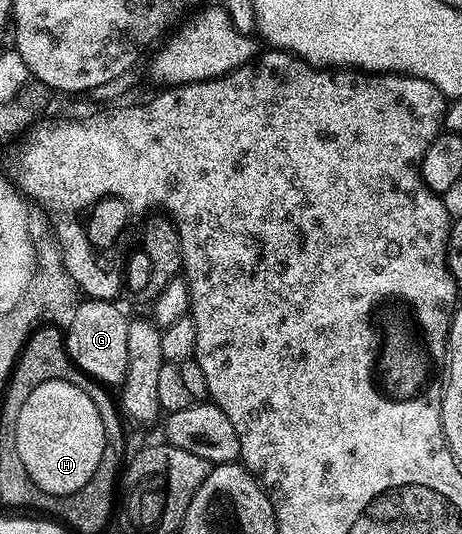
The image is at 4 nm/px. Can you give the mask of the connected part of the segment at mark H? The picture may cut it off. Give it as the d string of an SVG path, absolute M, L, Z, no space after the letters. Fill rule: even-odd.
M47 380L42 382L22 402L22 410L18 410L19 427L16 429L17 458L26 466L26 474L41 490L49 491L53 496L72 496L82 486L89 484L102 462L102 454L106 450L106 430L102 422L102 414L98 414L98 406L94 406L94 398L86 394L71 380Z

